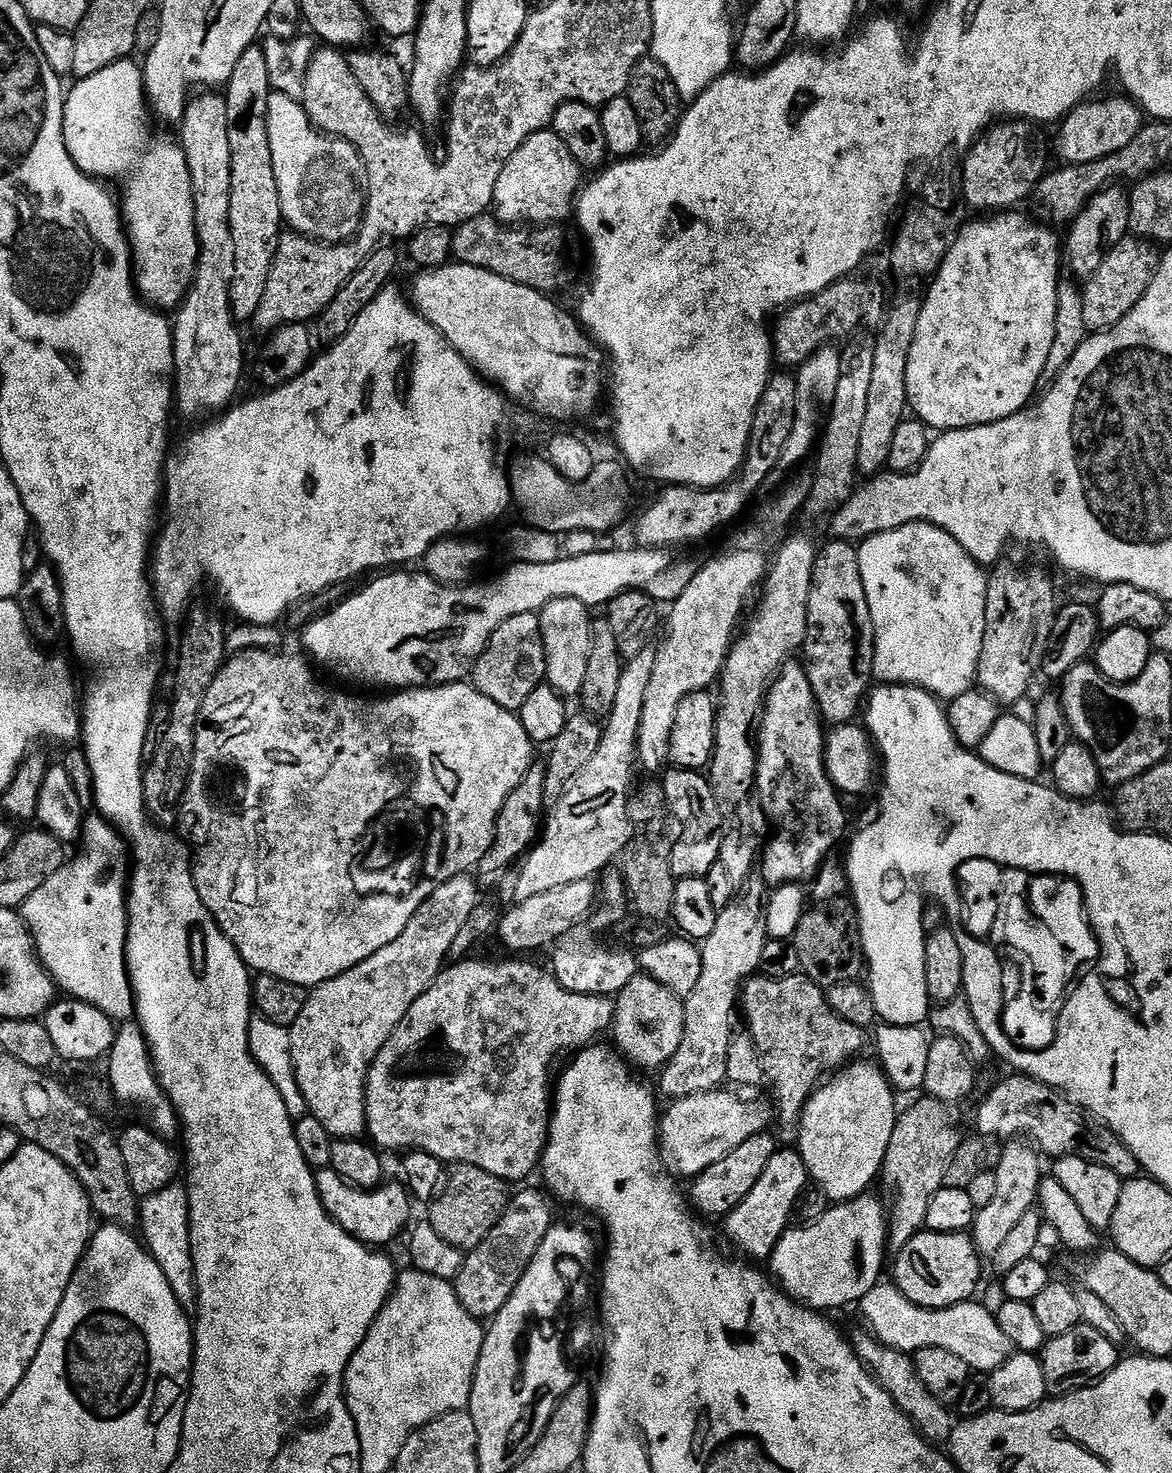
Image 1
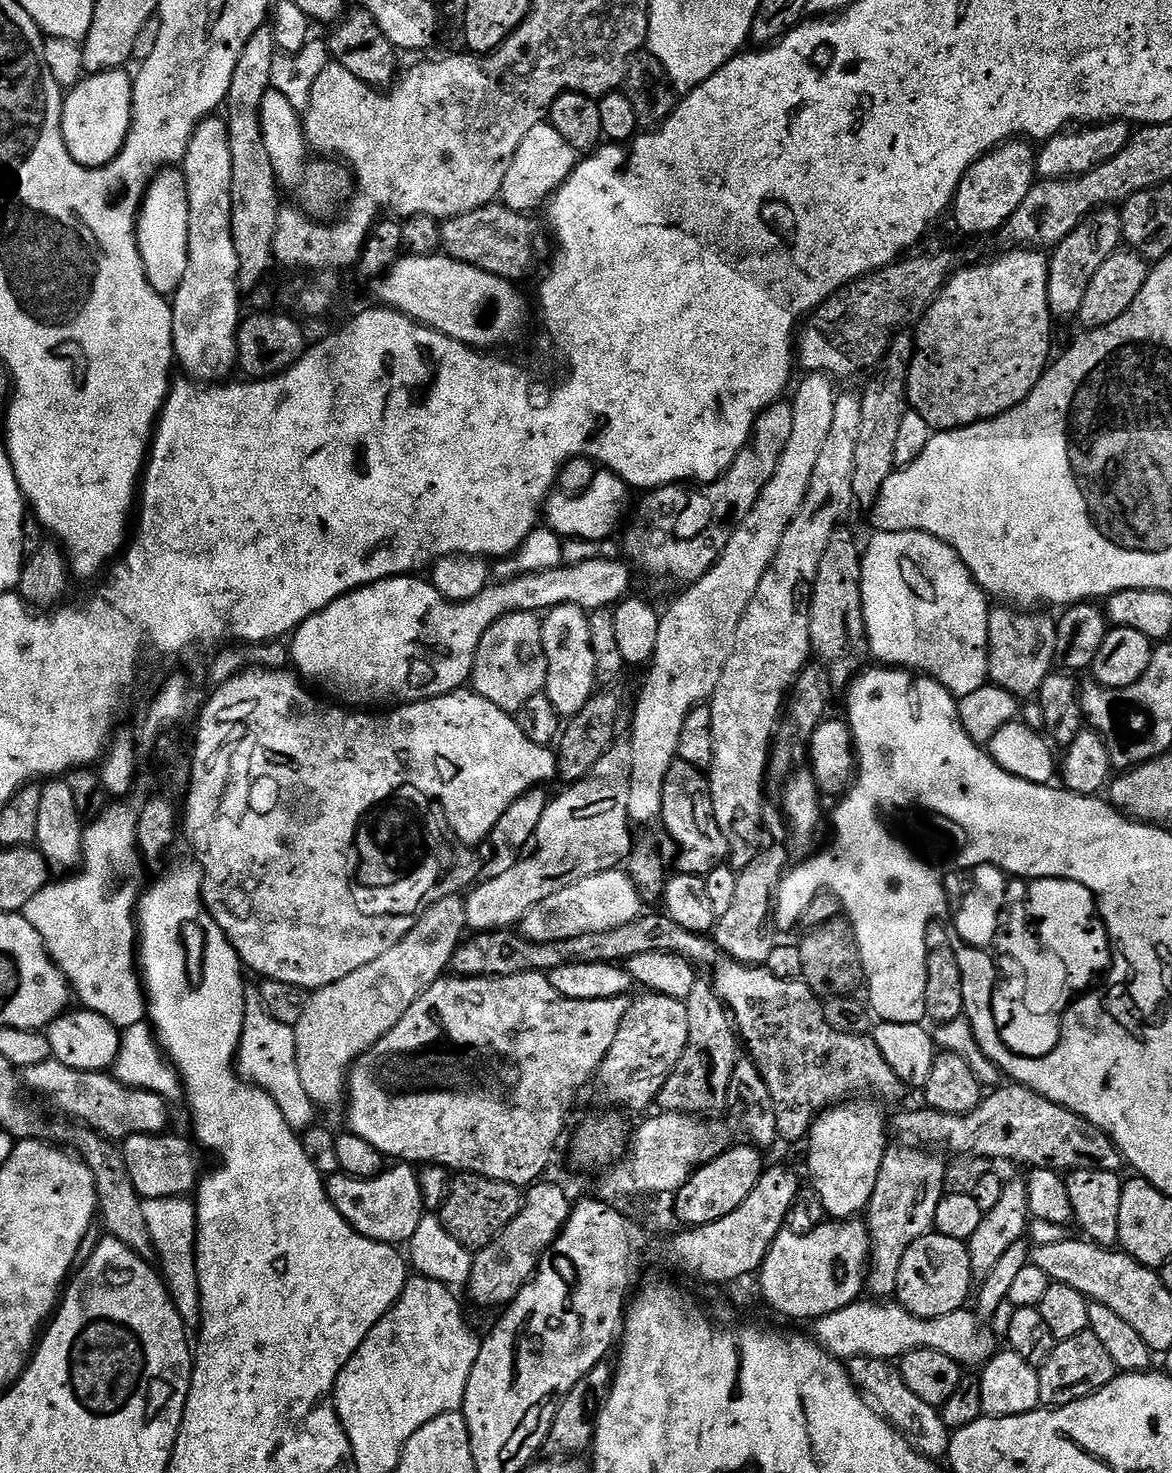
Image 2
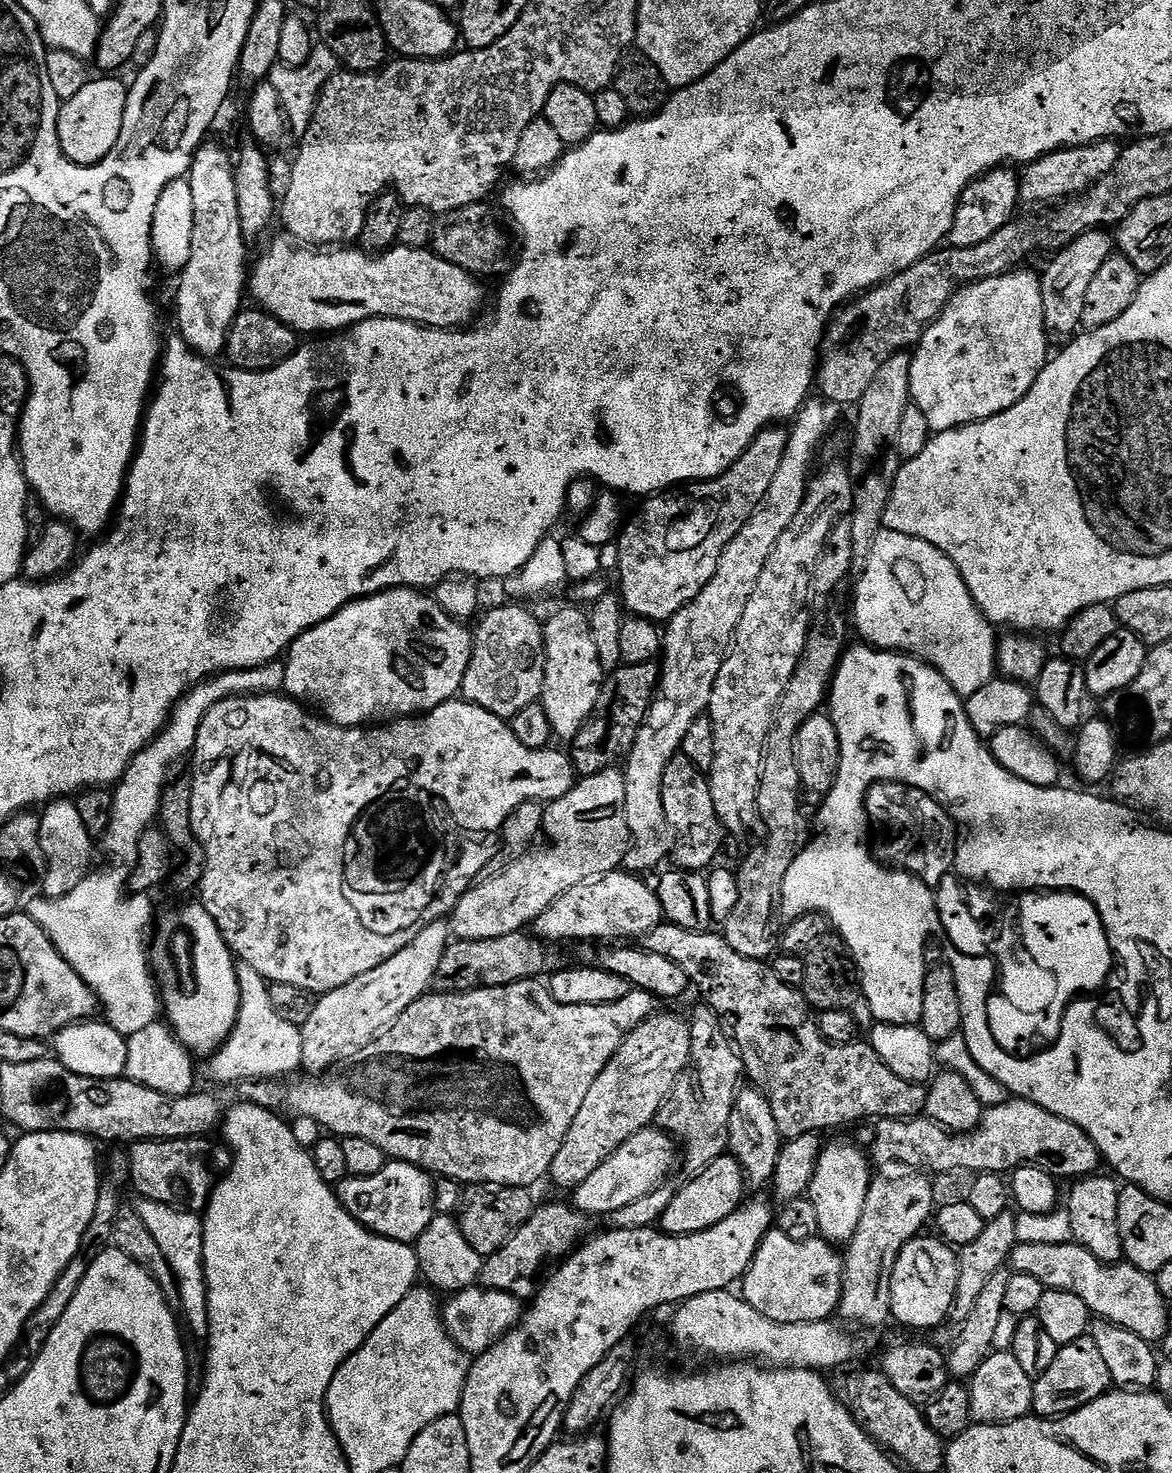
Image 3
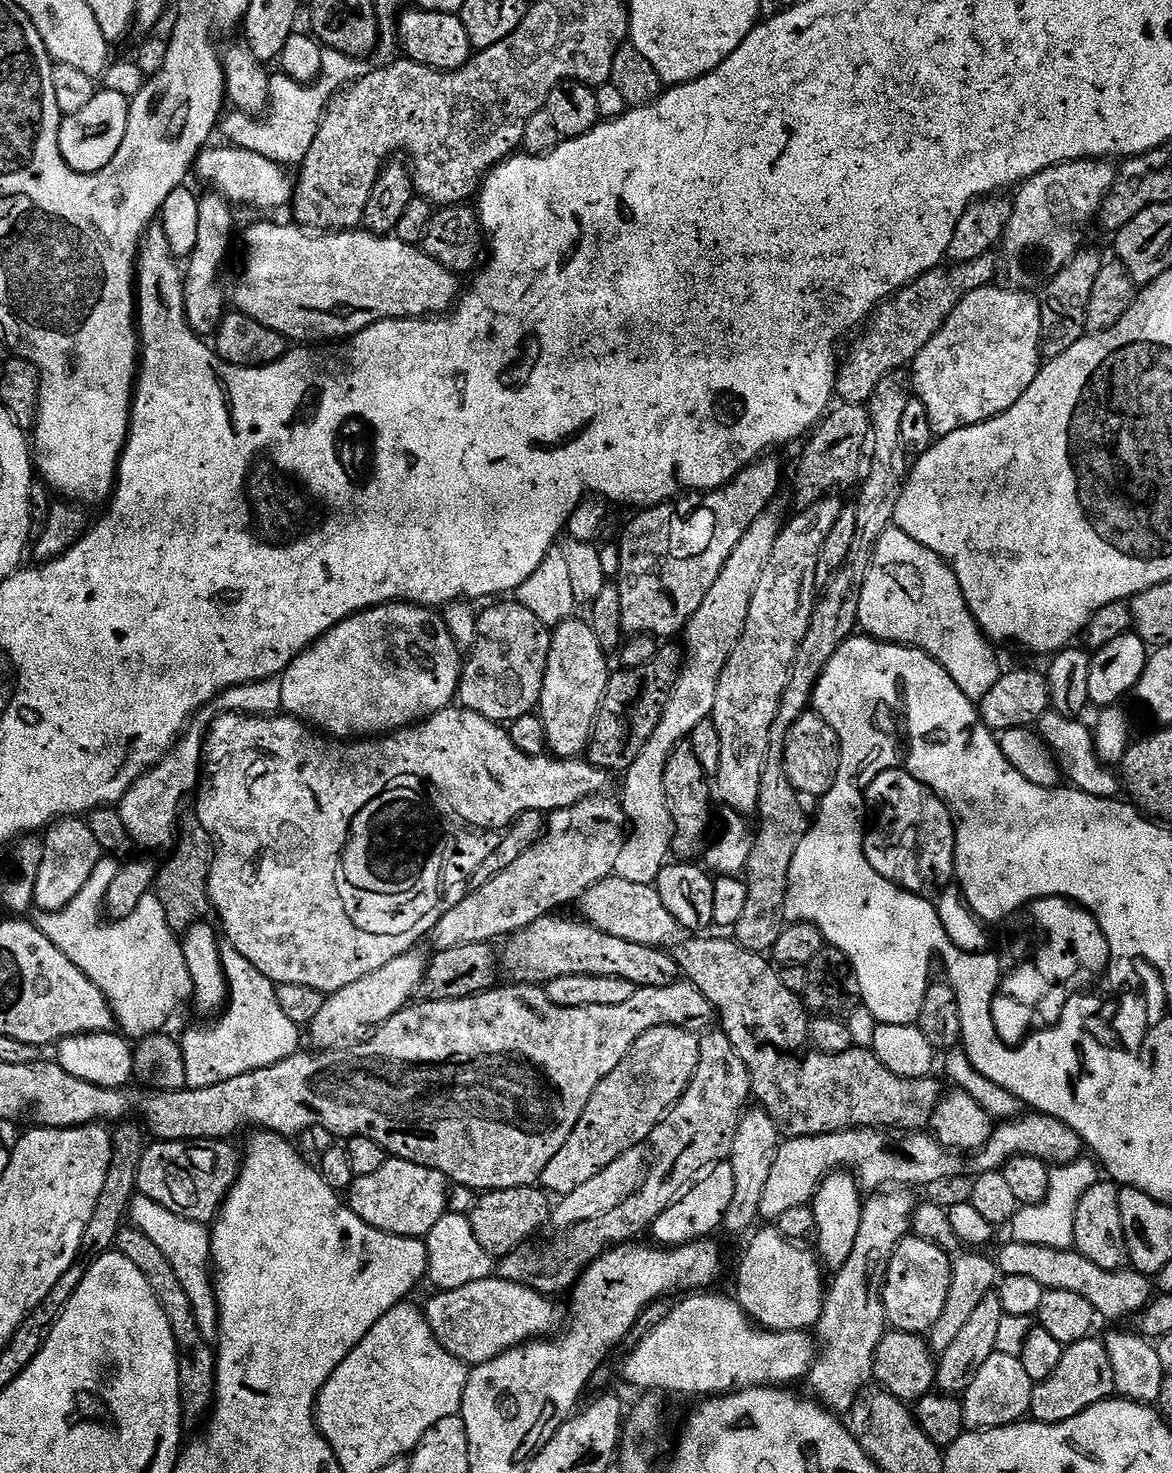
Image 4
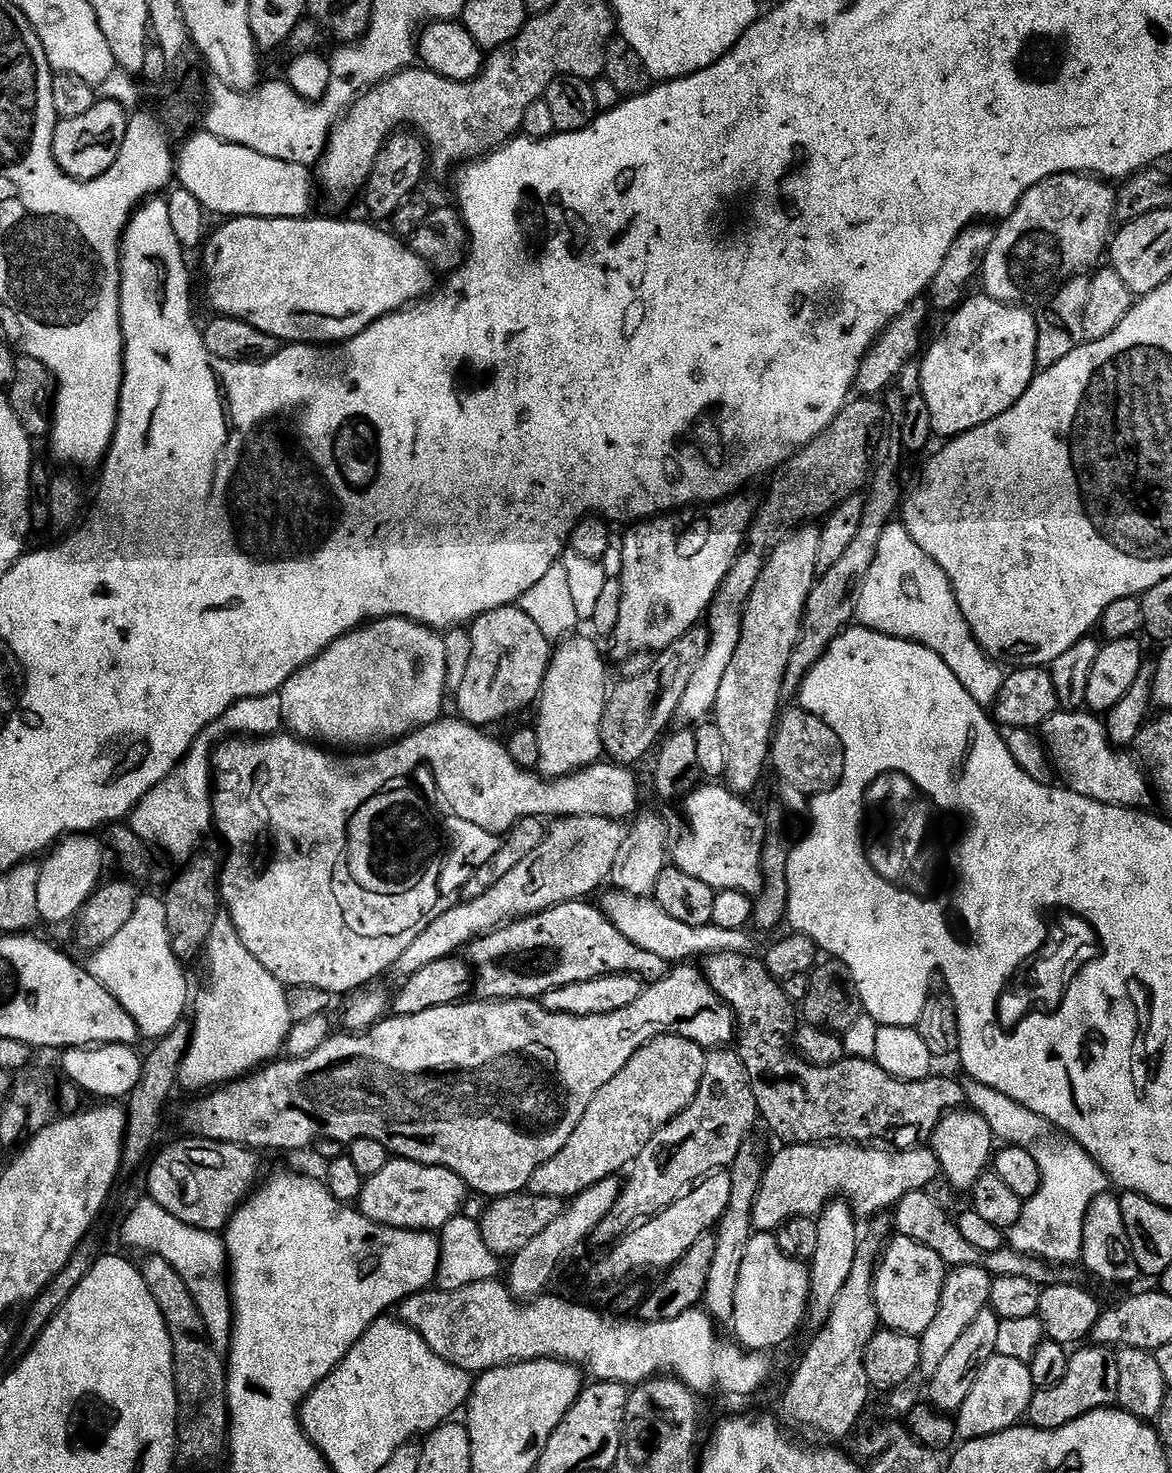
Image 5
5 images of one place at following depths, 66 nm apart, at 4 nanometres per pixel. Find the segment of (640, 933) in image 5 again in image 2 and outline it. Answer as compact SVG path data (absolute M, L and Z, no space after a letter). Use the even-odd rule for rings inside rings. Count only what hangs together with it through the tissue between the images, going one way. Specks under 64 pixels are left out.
M613 870L590 874L590 878L582 878L562 890L558 894L550 894L550 898L542 898L529 912L520 919L519 935L530 942L562 942L566 938L578 938L578 934L598 934L606 930L614 930L618 926L626 926L626 922L634 922L645 915L646 905L627 871Z

